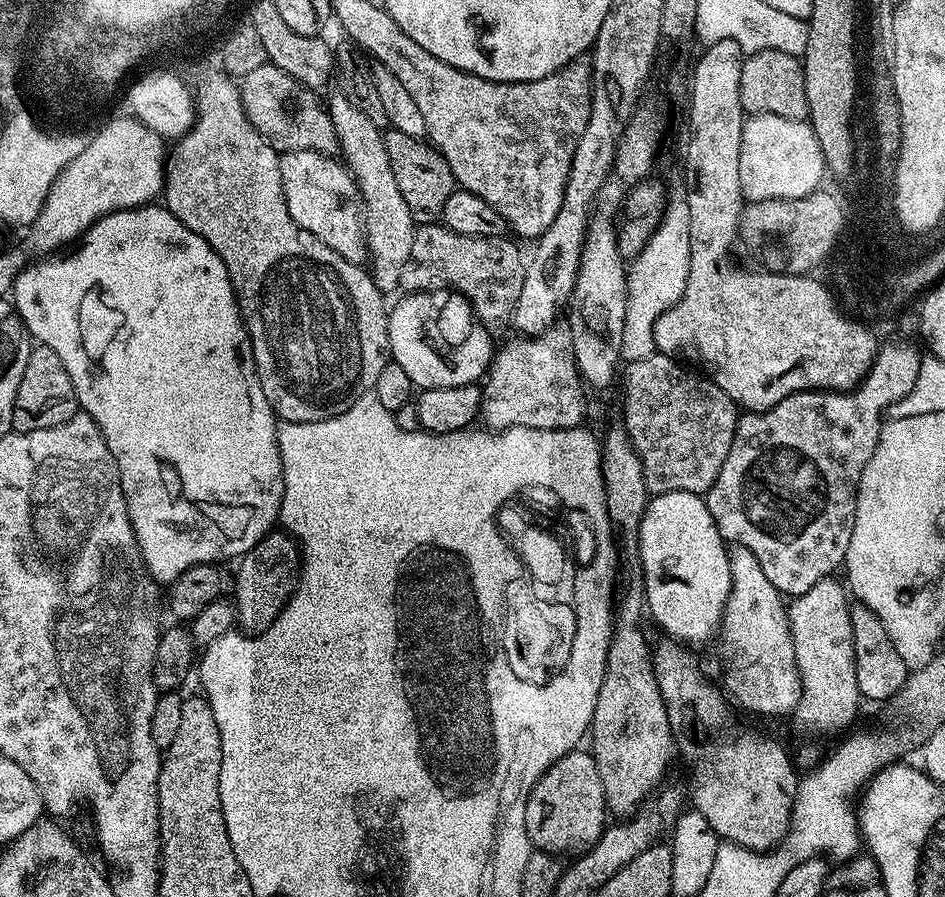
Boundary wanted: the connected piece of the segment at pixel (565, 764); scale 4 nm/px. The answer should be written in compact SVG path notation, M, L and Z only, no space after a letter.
M573 750L558 758L546 774L532 788L526 802L526 830L533 849L541 852L561 854L560 852L572 852L571 854L583 854L596 845L598 838L604 833L606 821L610 813L608 803L604 800L602 790L602 778L598 778L598 766L594 762L591 751Z

